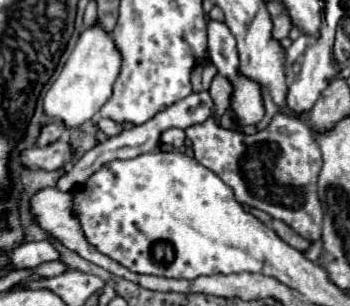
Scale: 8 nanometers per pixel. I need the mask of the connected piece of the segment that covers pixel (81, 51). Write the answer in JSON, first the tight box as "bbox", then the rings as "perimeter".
{"bbox":[43,25,121,127],"perimeter":[[[97,25],[85,29],[79,35],[79,41],[71,51],[61,75],[55,79],[55,83],[49,87],[49,91],[43,97],[45,115],[49,119],[63,121],[65,127],[79,127],[85,121],[91,121],[95,113],[111,97],[111,87],[119,75],[119,67],[121,67],[121,55],[111,35],[99,29]]]}

